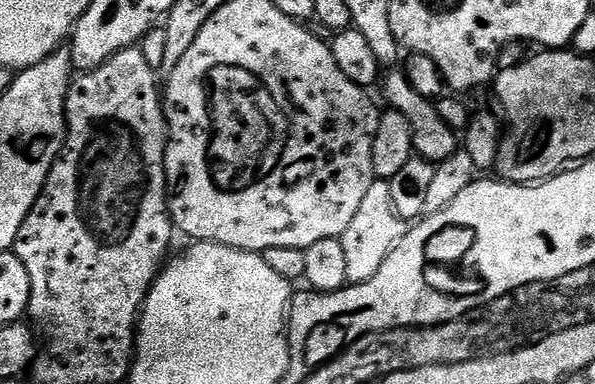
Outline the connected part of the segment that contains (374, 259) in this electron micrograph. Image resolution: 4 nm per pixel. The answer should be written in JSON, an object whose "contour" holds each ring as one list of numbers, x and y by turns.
{"contour":[[373,179,370,190,366,192,358,213,340,239,346,257,346,272,349,283,361,284,369,281,378,272,378,266,399,244,407,232,408,224,404,221,390,202,390,186,387,181]]}

